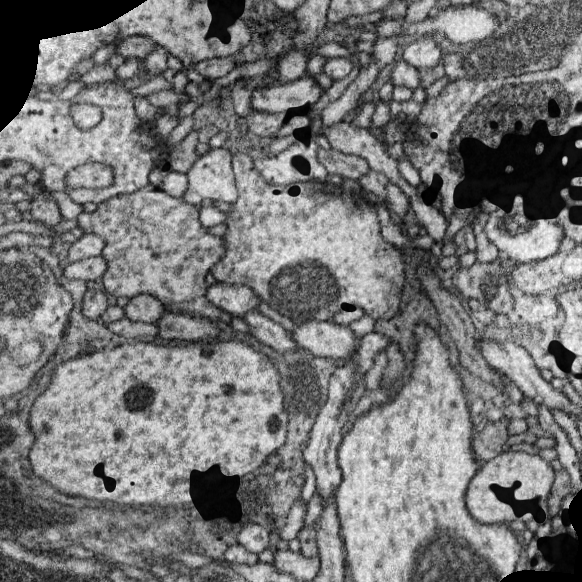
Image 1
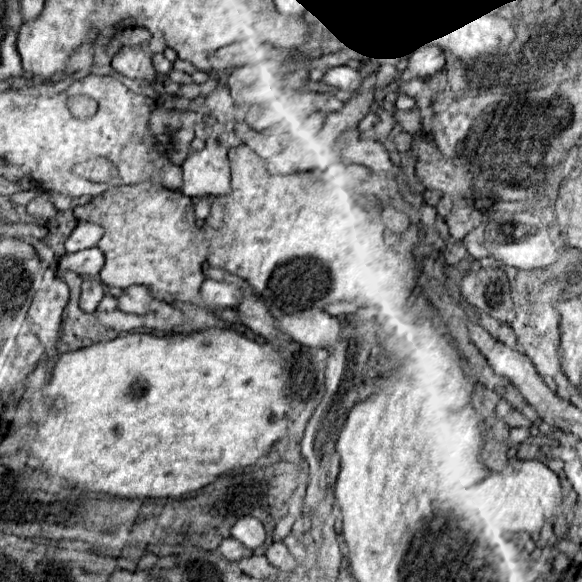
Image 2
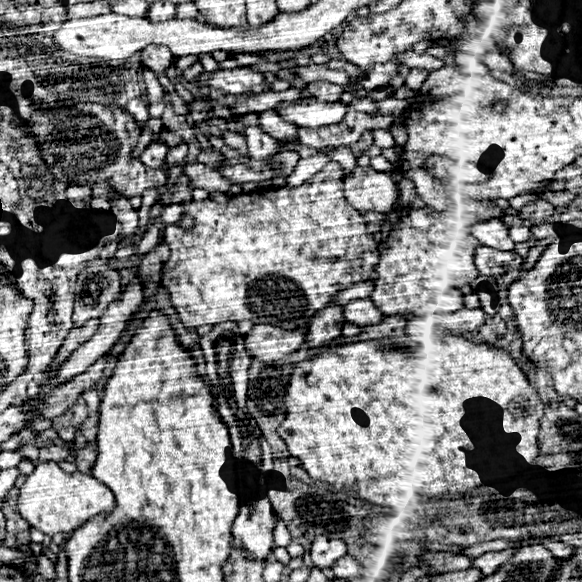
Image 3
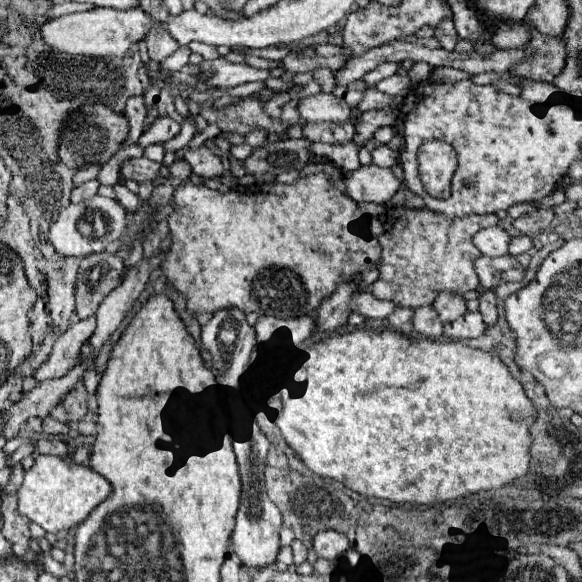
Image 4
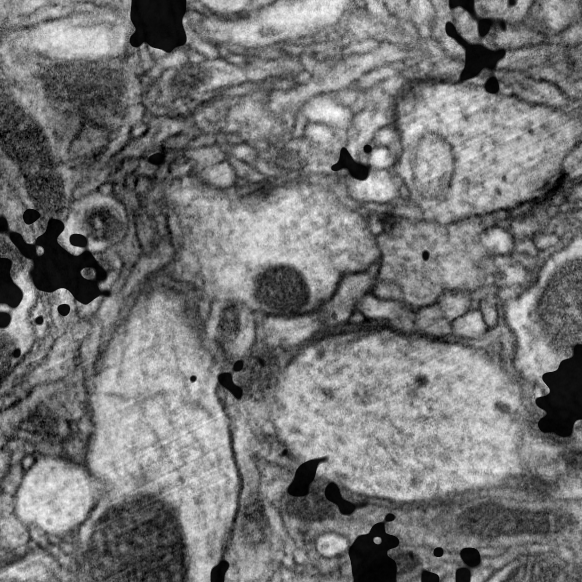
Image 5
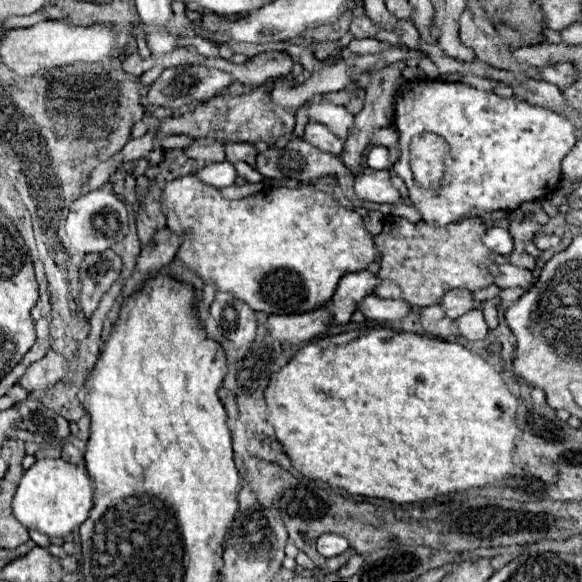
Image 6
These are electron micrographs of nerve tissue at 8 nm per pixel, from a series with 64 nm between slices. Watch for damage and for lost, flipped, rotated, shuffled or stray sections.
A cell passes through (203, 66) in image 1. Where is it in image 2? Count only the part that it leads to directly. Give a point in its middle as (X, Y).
(226, 57)

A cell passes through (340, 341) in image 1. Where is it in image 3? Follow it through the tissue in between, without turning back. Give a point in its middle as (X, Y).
(267, 343)

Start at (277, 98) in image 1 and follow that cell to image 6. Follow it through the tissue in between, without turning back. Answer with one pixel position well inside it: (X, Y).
(340, 123)

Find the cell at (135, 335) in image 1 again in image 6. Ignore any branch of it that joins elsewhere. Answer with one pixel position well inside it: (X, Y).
(473, 326)

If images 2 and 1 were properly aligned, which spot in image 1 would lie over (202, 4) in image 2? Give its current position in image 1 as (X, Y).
(204, 13)

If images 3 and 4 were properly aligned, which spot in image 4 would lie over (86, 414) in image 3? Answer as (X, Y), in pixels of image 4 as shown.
(88, 406)

